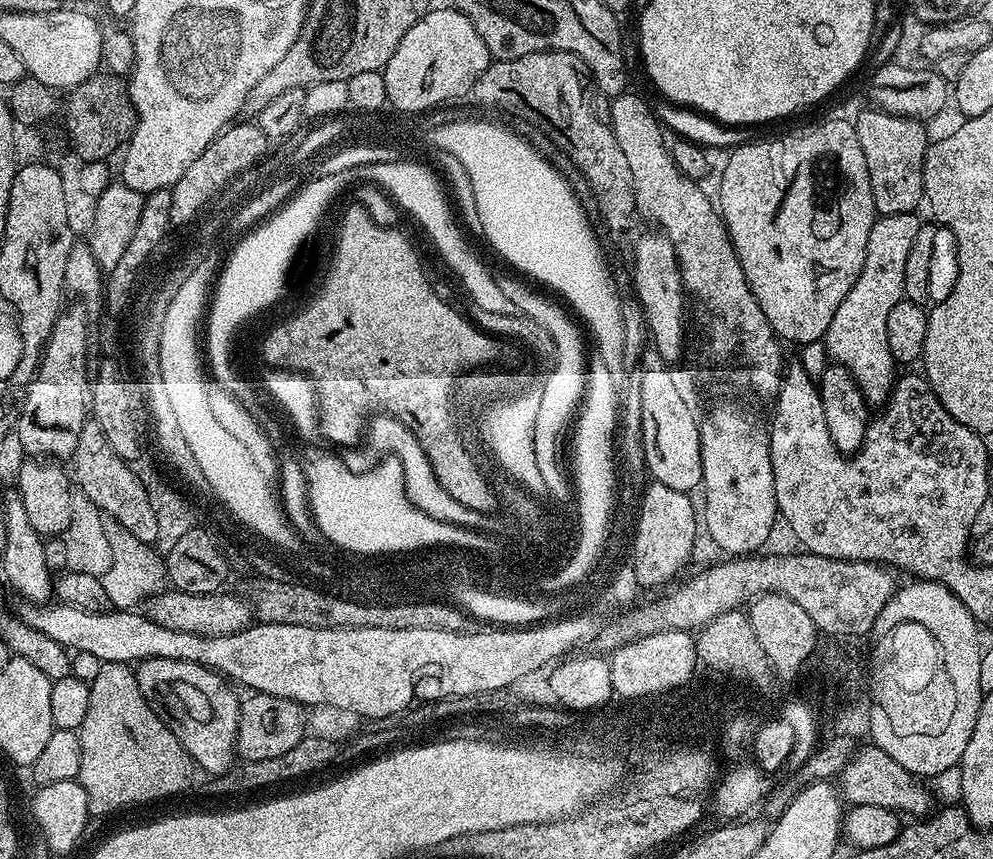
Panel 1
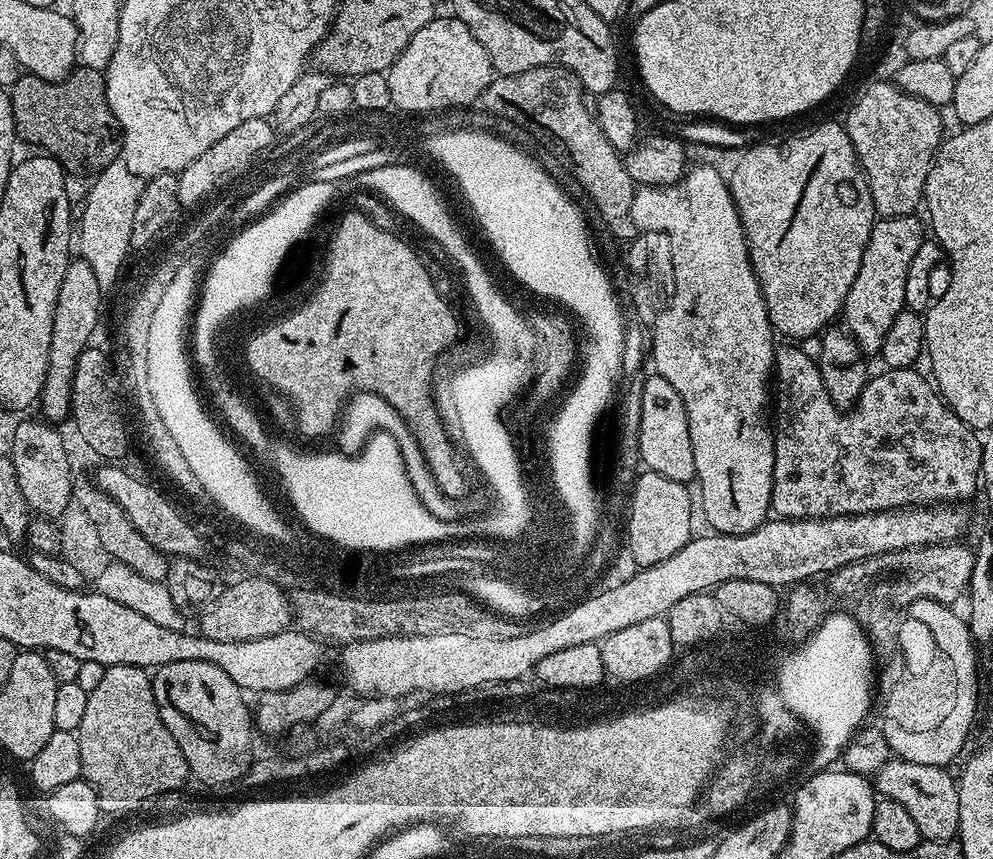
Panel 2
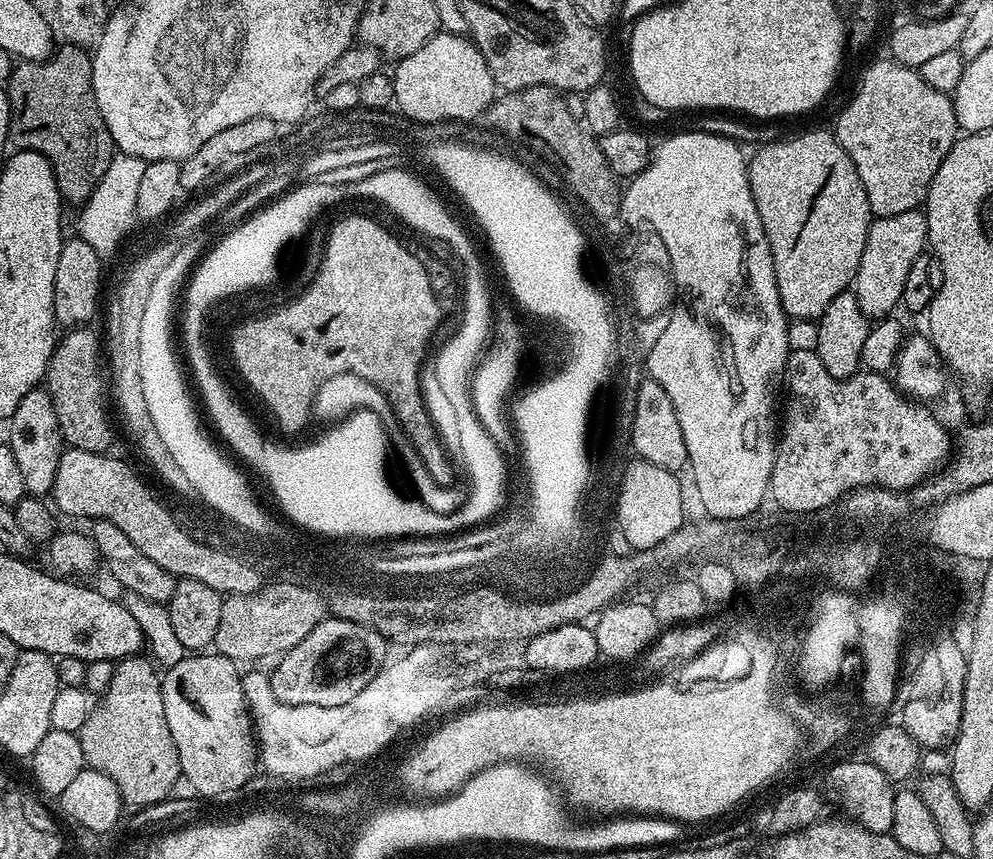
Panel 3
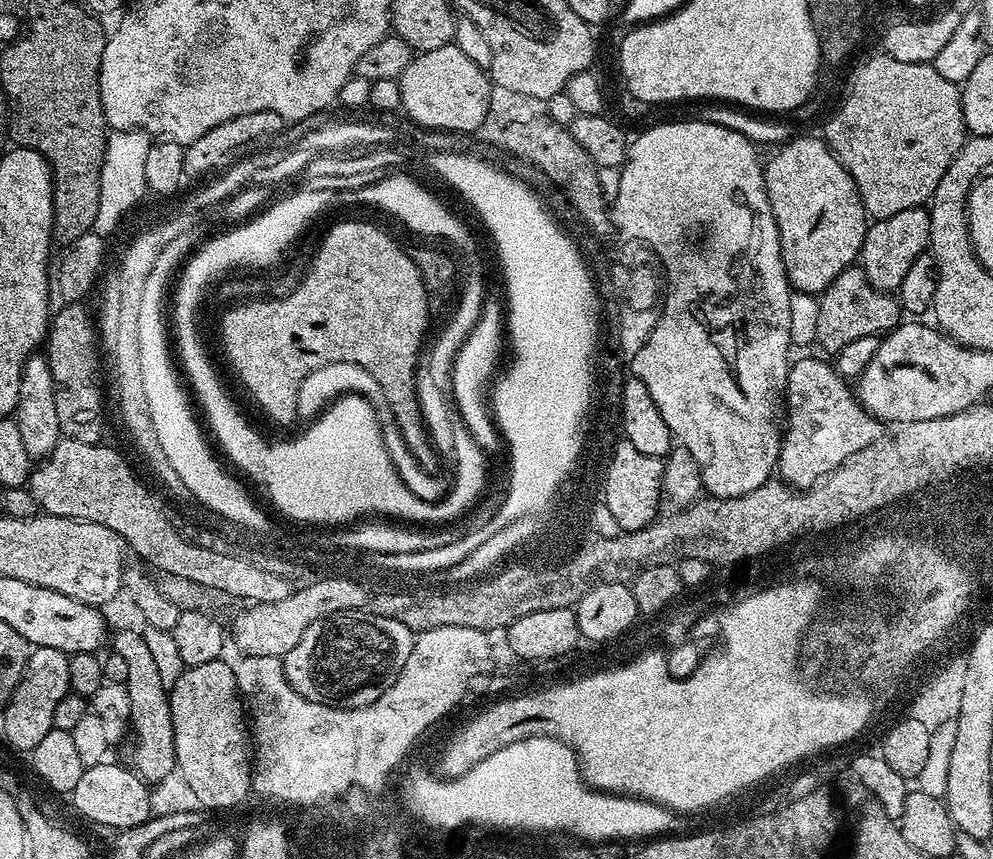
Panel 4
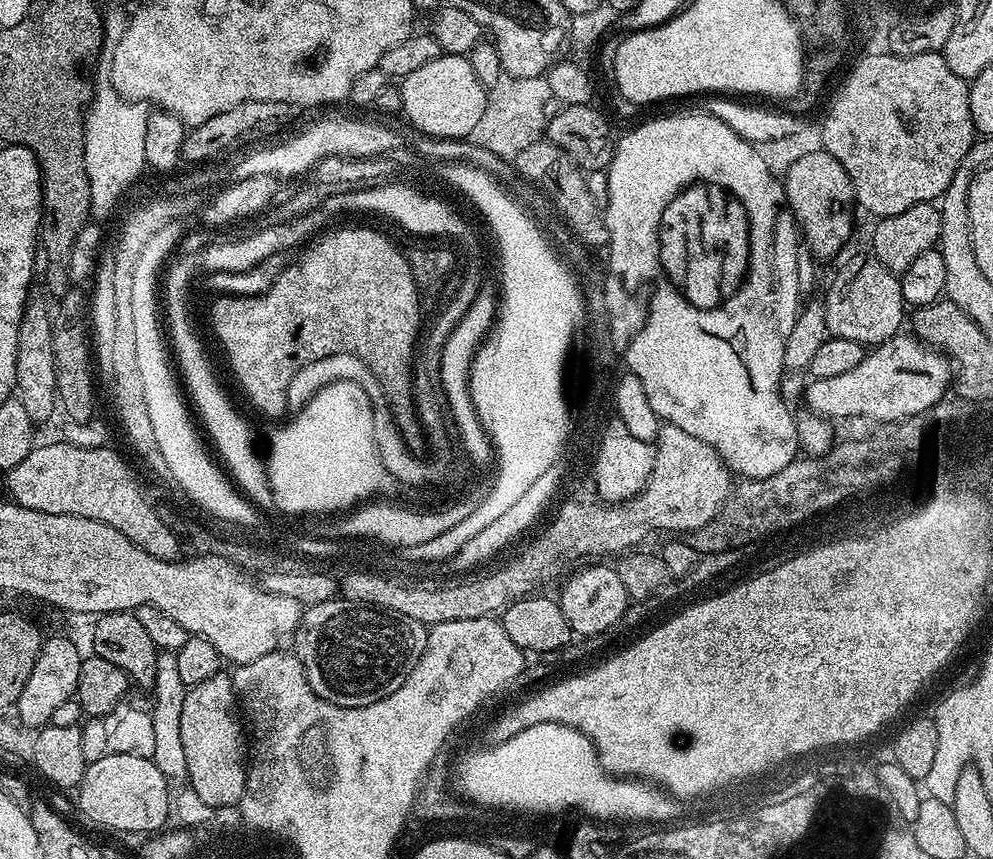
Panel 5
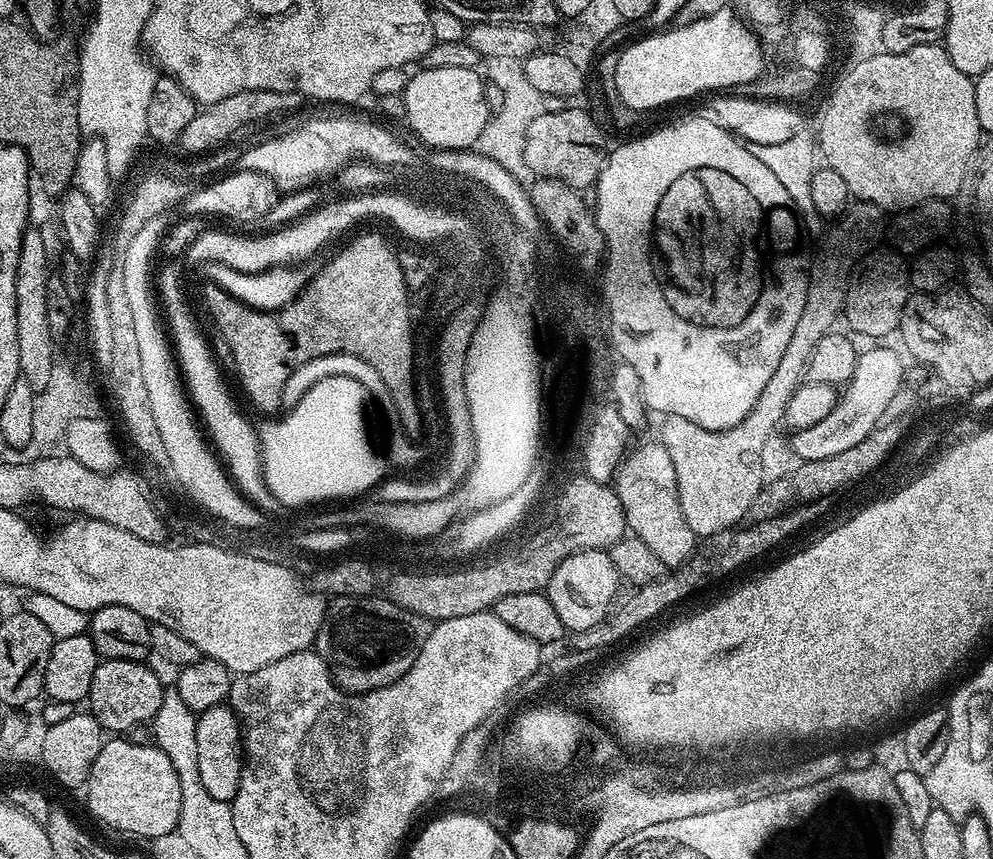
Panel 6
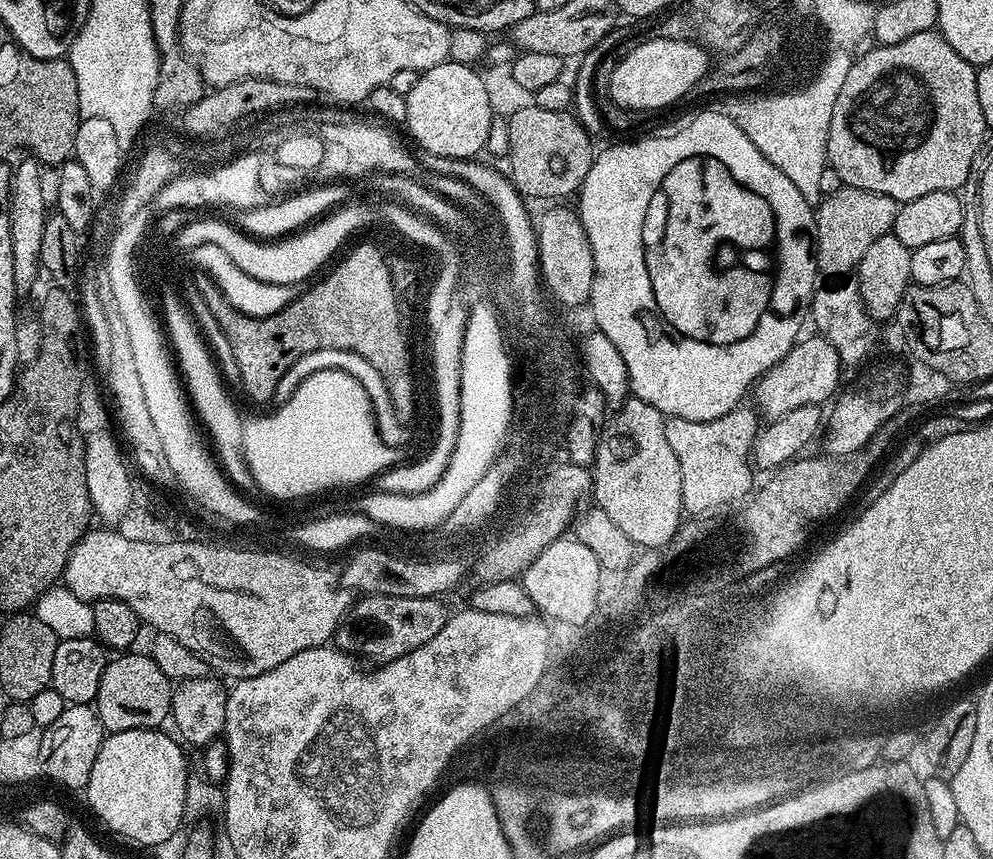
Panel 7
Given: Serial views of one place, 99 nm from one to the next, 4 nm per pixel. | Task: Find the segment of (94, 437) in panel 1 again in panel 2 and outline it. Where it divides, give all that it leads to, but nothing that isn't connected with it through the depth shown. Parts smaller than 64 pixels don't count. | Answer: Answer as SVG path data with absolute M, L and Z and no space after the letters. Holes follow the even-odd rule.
M77 479L72 490L72 498L75 504L86 512L90 522L98 530L99 541L105 548L105 554L115 563L130 566L130 570L134 570L134 574L142 574L142 578L167 581L169 557L154 546L150 546L150 542L146 542L146 538L142 538L142 534L138 534L134 522L130 522L130 518L126 518L126 514L118 506L118 502L114 502L114 498L110 498L101 488L97 488L91 479Z

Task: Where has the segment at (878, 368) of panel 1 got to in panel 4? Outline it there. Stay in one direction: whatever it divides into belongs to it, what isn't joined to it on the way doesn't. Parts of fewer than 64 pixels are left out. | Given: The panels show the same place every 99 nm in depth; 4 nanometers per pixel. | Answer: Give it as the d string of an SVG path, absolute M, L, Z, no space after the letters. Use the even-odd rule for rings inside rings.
M927 207L901 210L898 214L890 214L890 218L872 220L858 257L859 267L878 290L895 293L902 286L902 278L906 278L914 258L929 251L929 238L930 214Z

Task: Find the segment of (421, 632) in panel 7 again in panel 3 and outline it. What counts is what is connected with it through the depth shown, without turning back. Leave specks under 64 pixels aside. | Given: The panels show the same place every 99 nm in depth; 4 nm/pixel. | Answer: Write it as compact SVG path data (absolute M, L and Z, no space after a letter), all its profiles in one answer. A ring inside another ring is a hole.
M329 615L275 661L276 669L270 672L274 696L286 706L343 706L374 682L389 659L388 651L388 641L370 626Z

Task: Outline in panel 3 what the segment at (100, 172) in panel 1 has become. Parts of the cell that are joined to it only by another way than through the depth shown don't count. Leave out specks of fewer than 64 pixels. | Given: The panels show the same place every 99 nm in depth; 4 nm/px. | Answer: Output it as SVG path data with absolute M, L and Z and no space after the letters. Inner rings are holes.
M113 155L106 174L102 174L98 186L79 211L81 212L79 239L90 242L91 248L100 257L115 257L116 241L120 240L125 232L132 230L137 223L138 186L141 185L142 174L146 168L146 161L137 156Z

